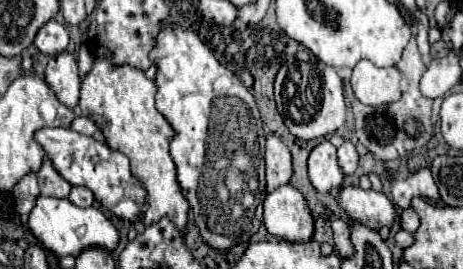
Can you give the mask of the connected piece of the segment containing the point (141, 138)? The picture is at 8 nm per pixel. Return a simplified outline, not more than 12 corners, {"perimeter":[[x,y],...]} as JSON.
{"perimeter":[[96,57],[80,111],[130,159],[150,207],[184,231],[174,131],[144,71]]}

